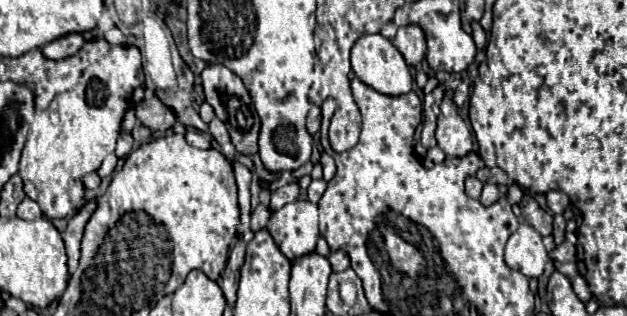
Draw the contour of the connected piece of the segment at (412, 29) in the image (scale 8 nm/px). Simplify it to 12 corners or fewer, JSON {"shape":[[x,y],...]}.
{"shape":[[416,23],[400,27],[394,45],[410,65],[426,55],[424,31]]}

